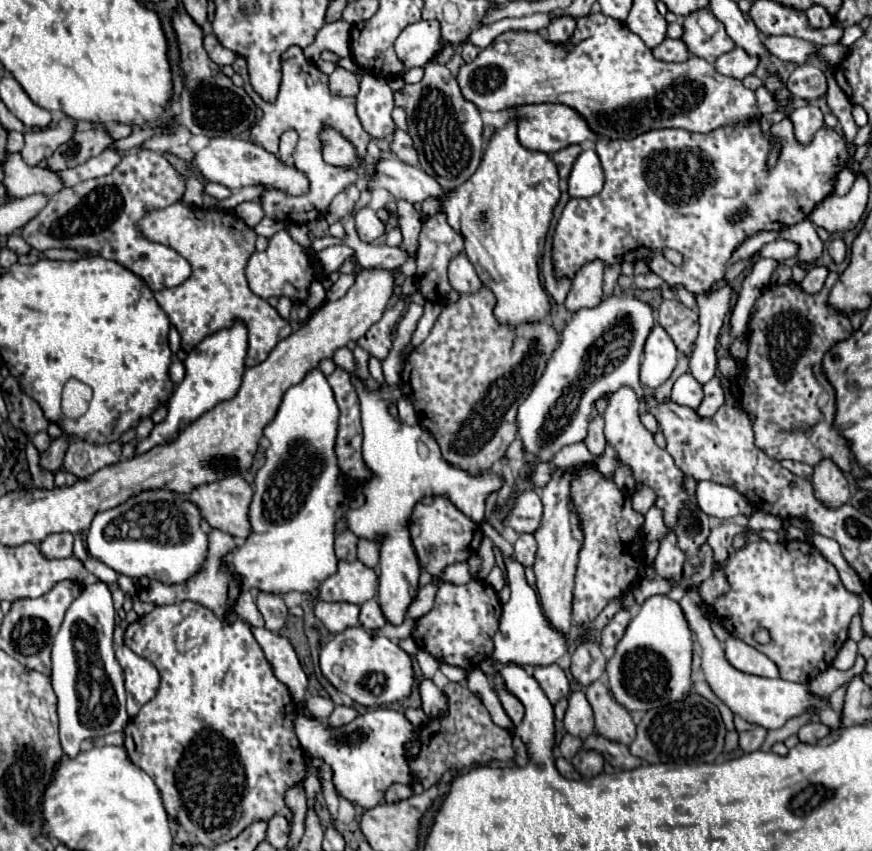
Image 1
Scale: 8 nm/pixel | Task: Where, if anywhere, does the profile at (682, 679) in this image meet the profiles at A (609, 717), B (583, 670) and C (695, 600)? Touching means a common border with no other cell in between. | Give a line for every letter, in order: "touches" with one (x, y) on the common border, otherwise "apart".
A: touches (614, 699)
B: touches (605, 666)
C: touches (687, 623)

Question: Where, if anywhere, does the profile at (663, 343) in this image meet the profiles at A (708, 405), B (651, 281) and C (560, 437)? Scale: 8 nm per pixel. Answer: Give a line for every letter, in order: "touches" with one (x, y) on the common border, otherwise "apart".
A: apart
B: apart
C: touches (641, 359)

